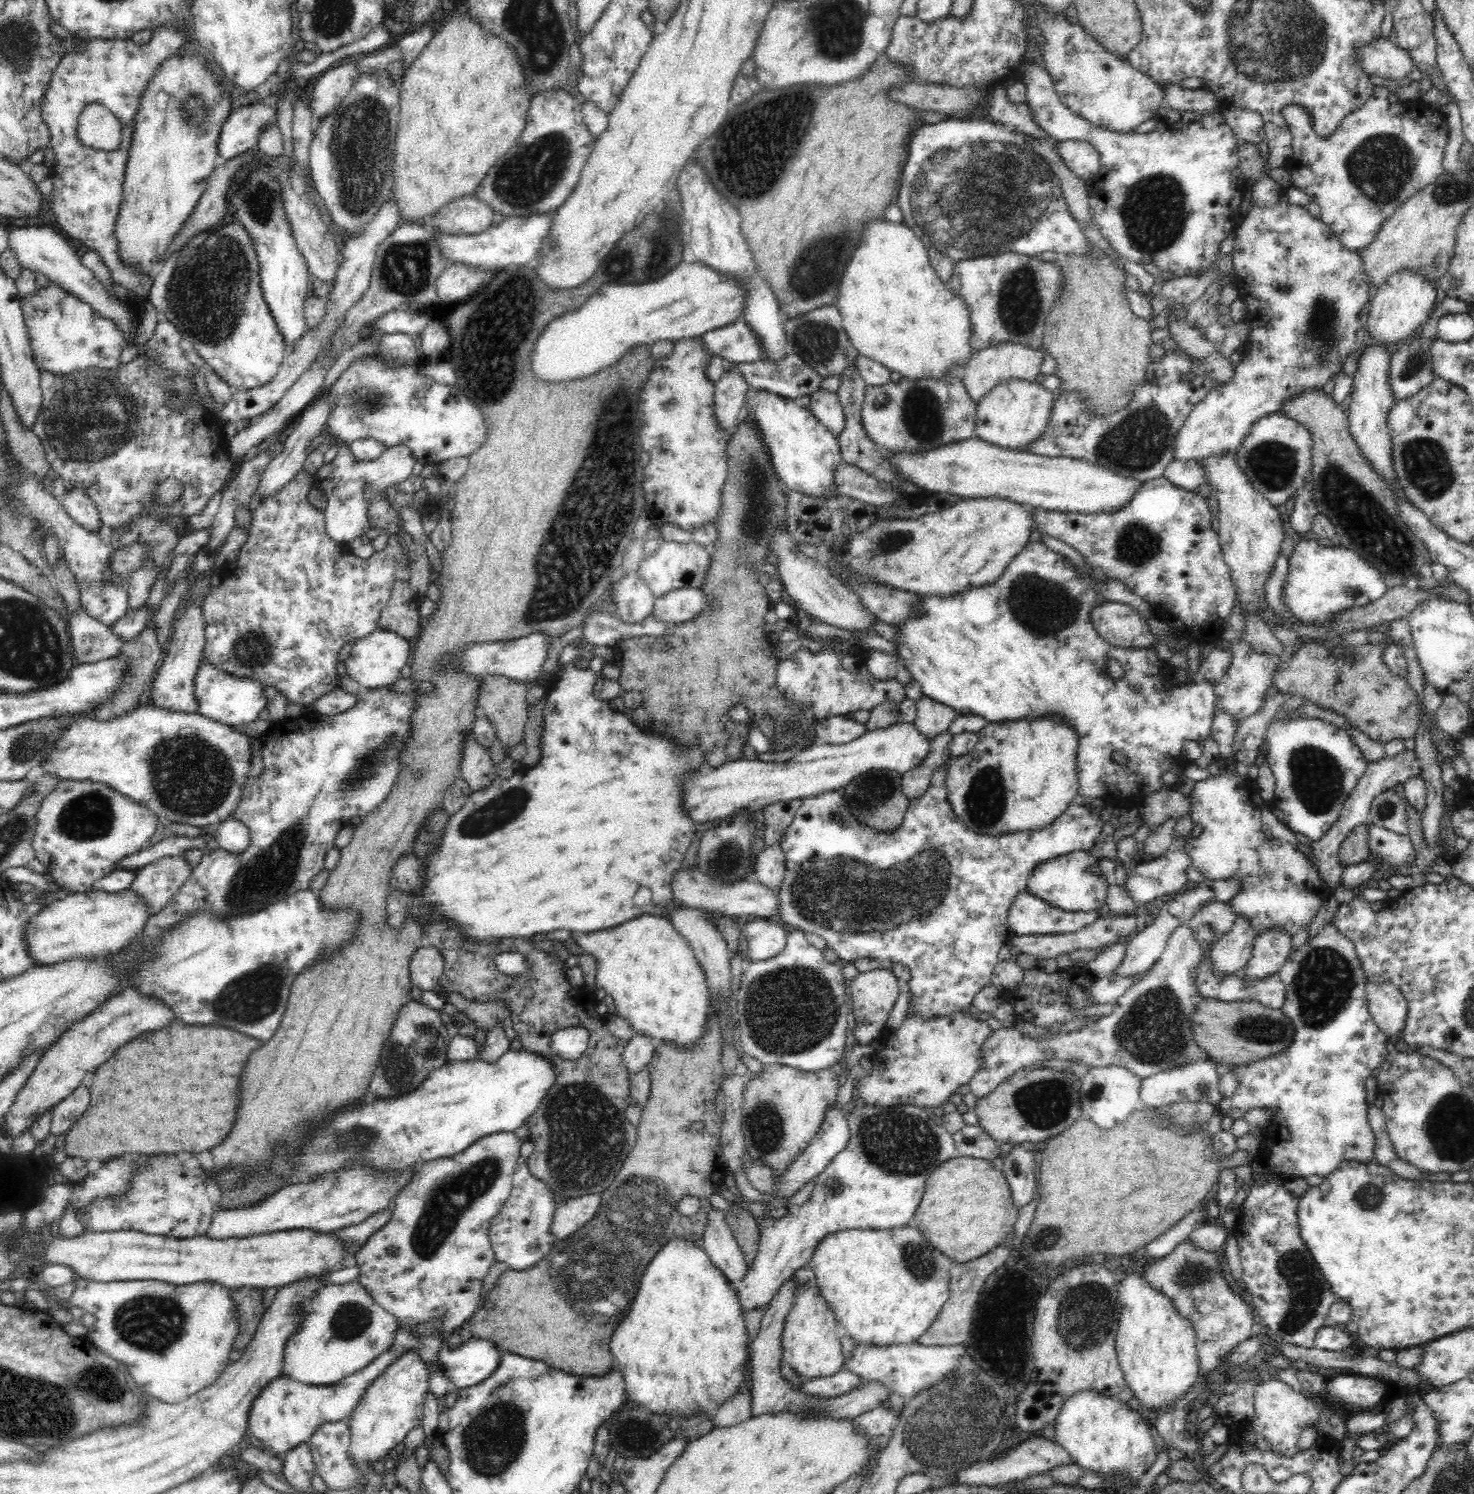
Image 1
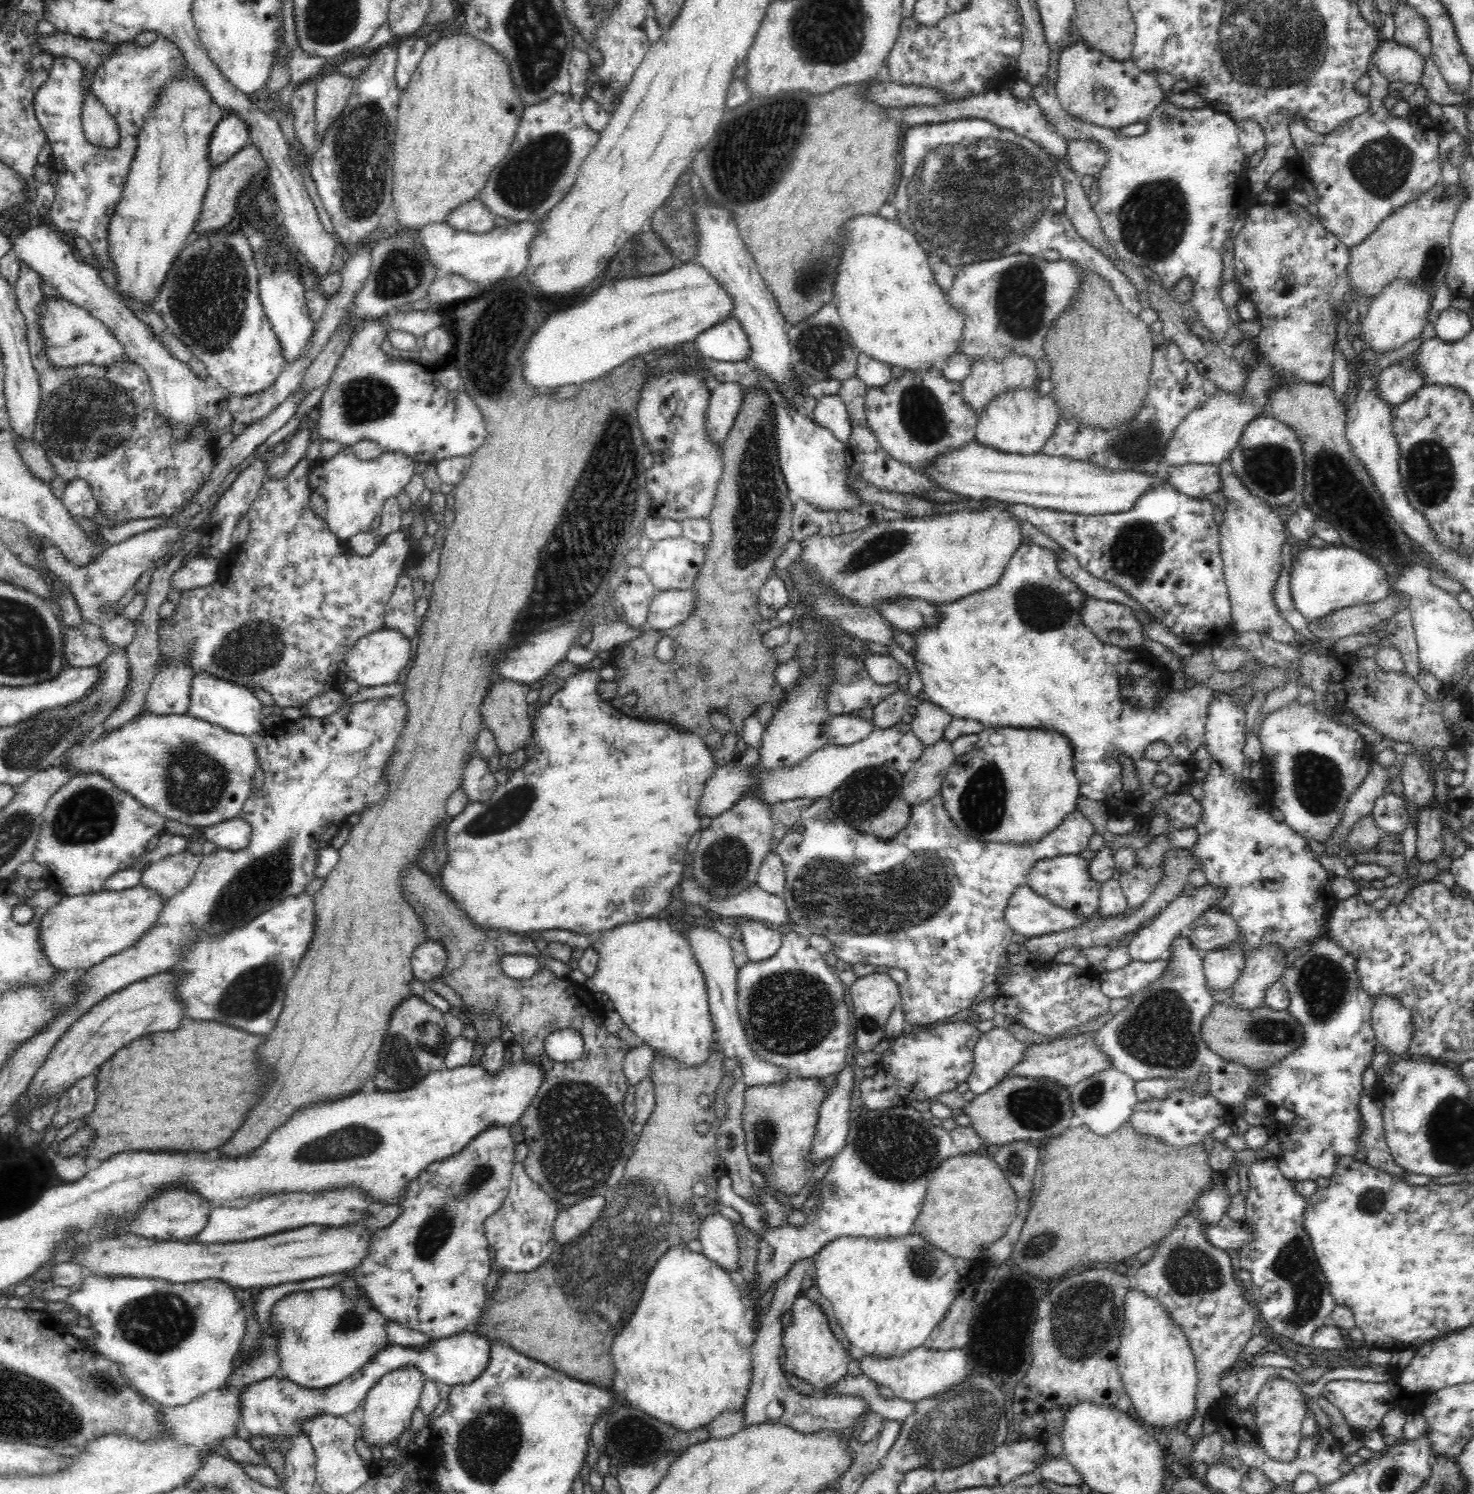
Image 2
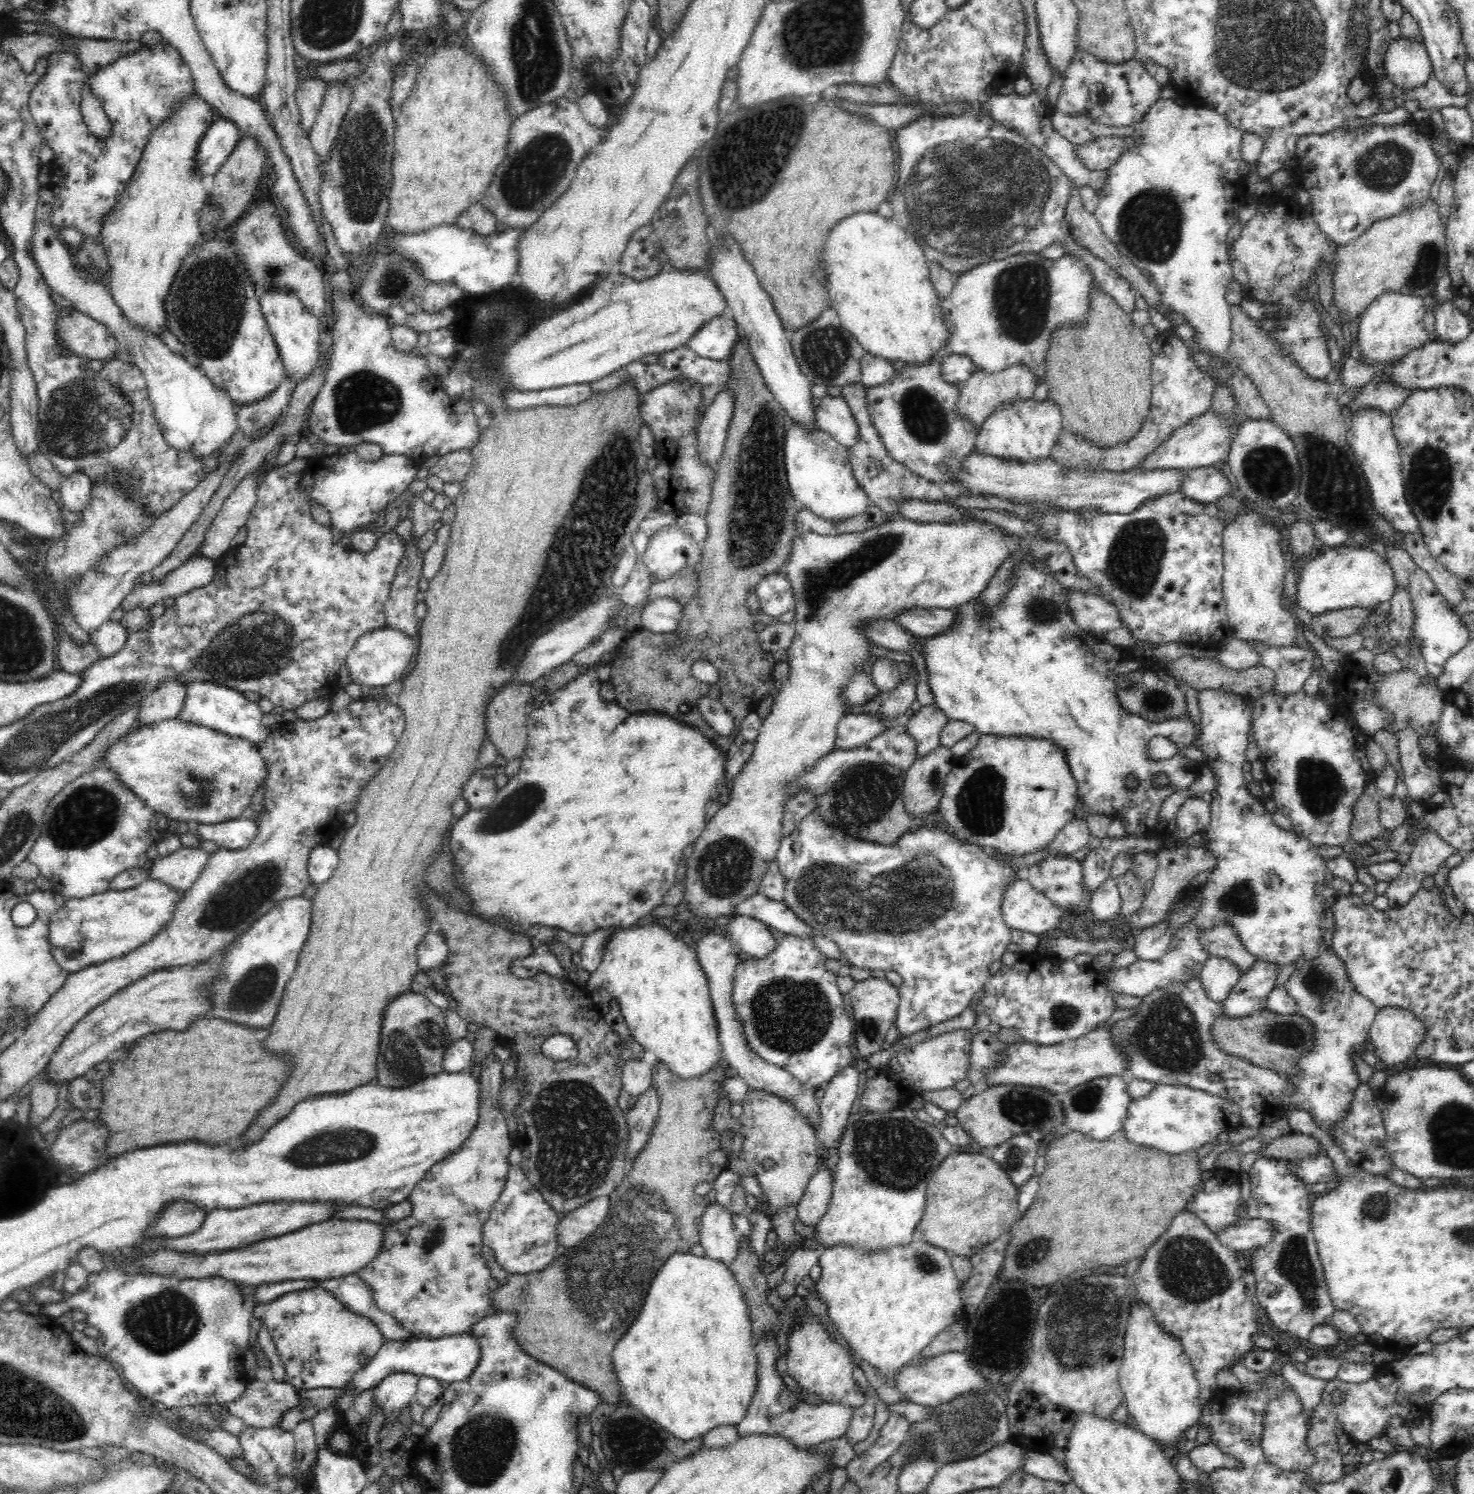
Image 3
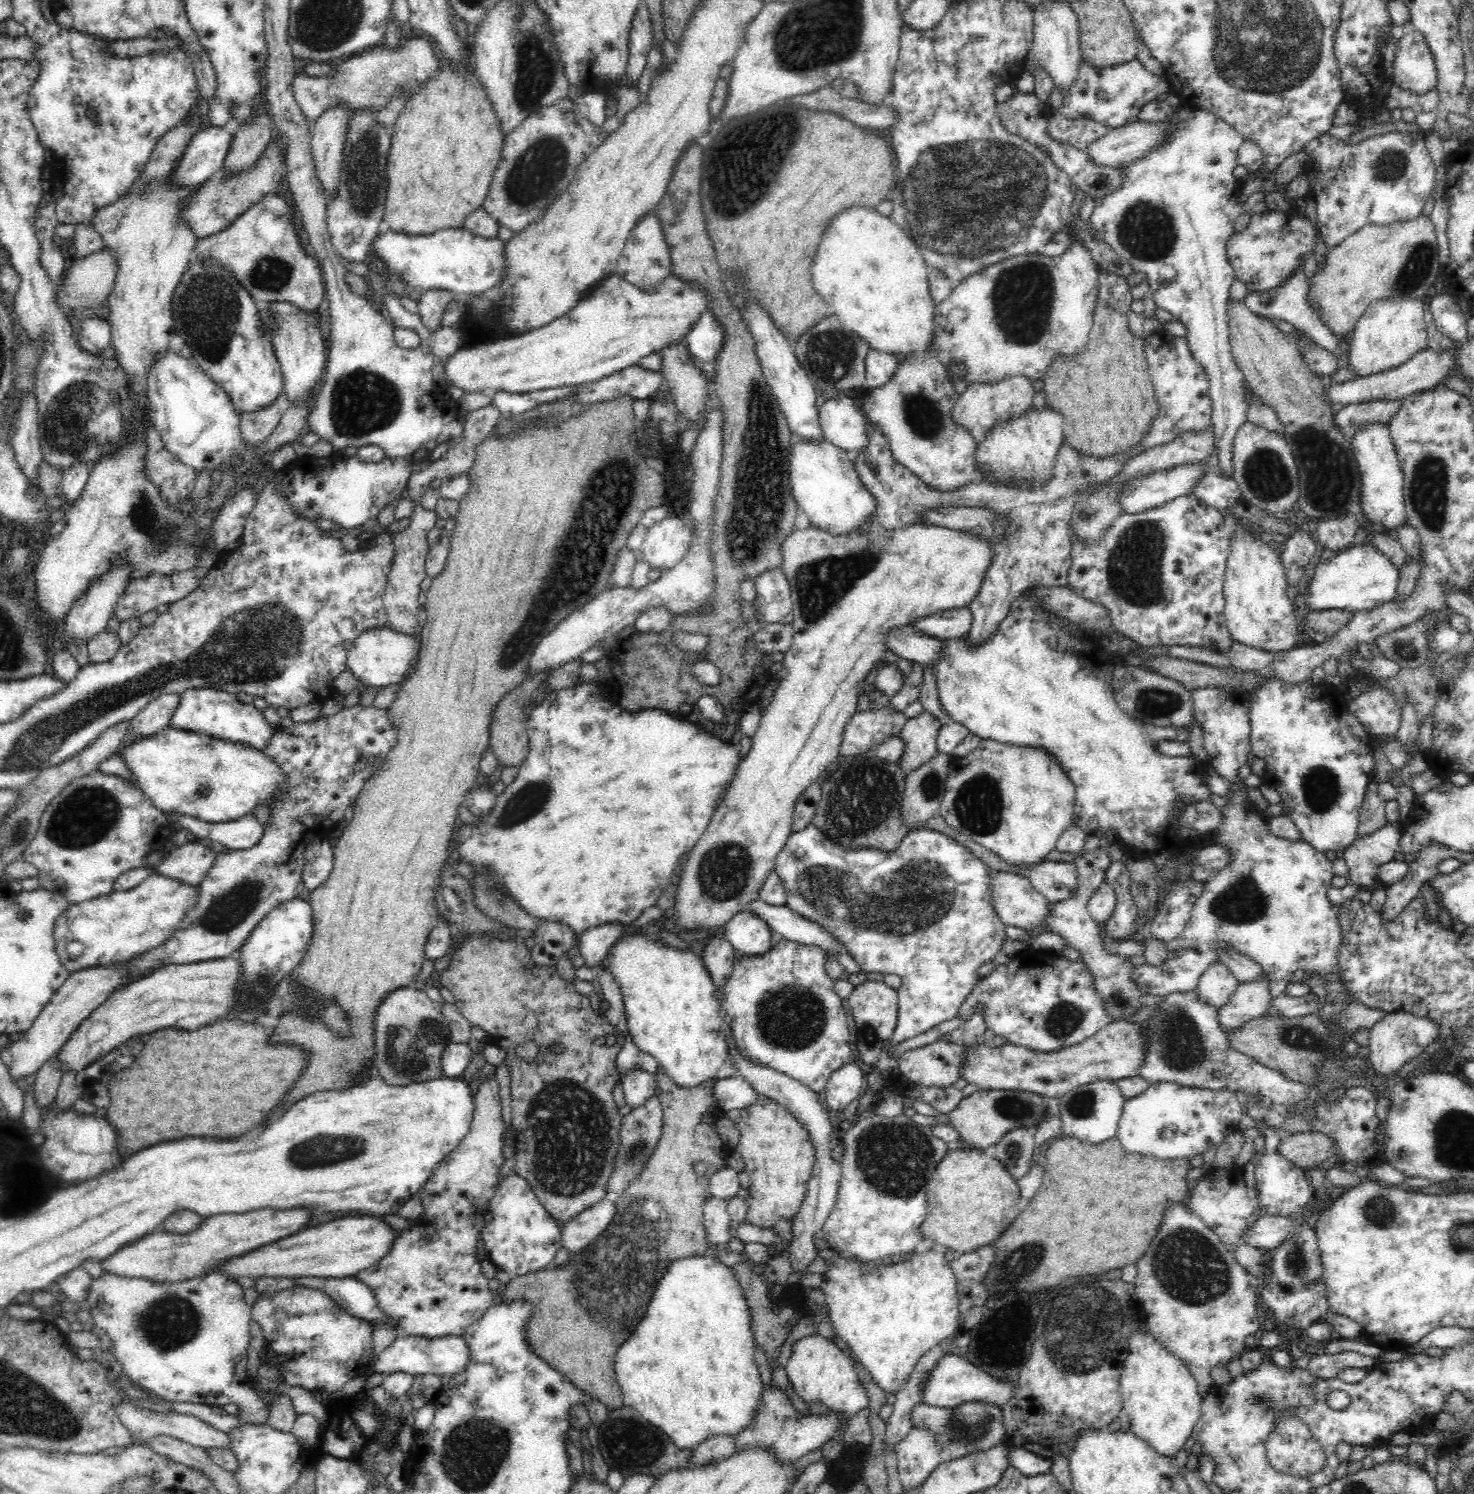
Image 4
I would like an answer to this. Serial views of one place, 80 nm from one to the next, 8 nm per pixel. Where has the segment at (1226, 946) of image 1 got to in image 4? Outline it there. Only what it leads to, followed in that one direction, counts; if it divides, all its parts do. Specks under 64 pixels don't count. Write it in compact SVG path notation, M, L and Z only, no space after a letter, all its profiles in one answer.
M1214 963L1200 976L1194 991L1204 1005L1210 1005L1219 1010L1228 1004L1238 985L1236 977L1228 971L1226 965Z

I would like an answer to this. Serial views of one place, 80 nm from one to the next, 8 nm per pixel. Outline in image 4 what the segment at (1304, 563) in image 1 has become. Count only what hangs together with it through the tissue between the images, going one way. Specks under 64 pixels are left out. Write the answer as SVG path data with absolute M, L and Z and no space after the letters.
M1357 543L1346 552L1336 553L1334 558L1316 565L1314 578L1310 582L1305 609L1311 610L1372 610L1381 604L1394 600L1399 568L1374 545Z

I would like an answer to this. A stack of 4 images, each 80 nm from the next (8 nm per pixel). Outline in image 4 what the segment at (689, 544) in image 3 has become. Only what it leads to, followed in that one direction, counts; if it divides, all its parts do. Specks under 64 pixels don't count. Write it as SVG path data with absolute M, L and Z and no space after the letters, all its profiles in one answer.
M668 515L646 530L641 551L651 568L668 571L686 554L692 530L682 516Z

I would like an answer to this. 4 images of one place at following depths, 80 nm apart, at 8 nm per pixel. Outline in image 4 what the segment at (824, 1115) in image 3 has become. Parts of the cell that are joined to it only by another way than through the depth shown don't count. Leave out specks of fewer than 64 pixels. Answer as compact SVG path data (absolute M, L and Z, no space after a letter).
M857 1063L844 1064L834 1071L825 1086L825 1099L830 1112L840 1112L846 1104L855 1102L864 1092L864 1069Z

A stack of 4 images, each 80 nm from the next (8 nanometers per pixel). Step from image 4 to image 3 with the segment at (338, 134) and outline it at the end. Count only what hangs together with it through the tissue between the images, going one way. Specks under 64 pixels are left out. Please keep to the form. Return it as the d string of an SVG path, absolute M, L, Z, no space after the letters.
M329 82L318 116L308 132L319 166L329 163L329 156L337 142L351 100L350 89Z

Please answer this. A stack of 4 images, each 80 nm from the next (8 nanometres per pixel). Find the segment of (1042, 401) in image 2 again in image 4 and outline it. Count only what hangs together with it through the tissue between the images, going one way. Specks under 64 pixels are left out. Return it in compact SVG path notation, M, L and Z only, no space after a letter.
M1045 407L1044 410L1031 409L1024 416L1008 422L998 422L977 446L977 478L1016 489L1043 487L1053 477L1055 460L1065 440L1063 418L1054 410Z

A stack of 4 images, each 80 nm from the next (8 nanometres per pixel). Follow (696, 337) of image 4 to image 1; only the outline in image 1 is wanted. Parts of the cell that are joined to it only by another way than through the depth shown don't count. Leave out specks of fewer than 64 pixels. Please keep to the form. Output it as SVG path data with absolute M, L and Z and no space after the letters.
M741 316L734 323L705 332L700 338L711 357L721 357L725 364L756 362L765 356L760 340Z

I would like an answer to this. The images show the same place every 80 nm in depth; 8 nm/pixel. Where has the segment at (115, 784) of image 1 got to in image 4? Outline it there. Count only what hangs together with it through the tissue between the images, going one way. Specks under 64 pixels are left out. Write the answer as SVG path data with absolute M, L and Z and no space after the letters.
M166 727L157 735L139 738L130 746L126 746L122 752L123 756L130 773L136 776L132 784L144 793L161 813L192 816L206 823L232 822L254 815L254 809L259 804L265 804L269 808L277 796L286 794L286 773L272 758L244 743L232 743Z

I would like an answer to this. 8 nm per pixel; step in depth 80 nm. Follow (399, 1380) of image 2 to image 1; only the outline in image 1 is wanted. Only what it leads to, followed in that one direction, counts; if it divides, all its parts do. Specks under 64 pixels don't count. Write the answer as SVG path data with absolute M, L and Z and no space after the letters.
M412 1350L403 1351L393 1364L365 1390L358 1406L350 1414L348 1454L361 1470L366 1470L366 1466L378 1458L384 1458L386 1452L402 1442L414 1426L422 1424L422 1400L430 1386L429 1370L418 1353Z

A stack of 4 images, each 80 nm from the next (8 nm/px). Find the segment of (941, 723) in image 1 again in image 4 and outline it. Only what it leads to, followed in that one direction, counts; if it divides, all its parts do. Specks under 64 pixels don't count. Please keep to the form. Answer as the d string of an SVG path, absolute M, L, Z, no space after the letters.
M926 710L920 716L906 721L899 736L904 745L898 762L903 773L910 774L922 768L936 756L936 738L940 727L938 719Z

